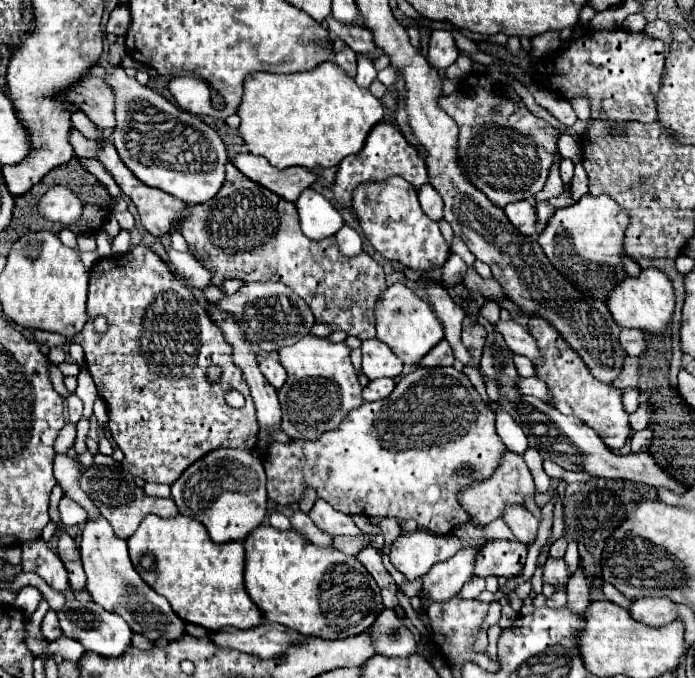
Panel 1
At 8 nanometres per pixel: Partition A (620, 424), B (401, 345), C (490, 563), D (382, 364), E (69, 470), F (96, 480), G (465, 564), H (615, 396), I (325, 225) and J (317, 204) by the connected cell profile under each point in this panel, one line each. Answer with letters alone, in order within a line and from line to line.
A H
B
C
D
E
F
G
I J

